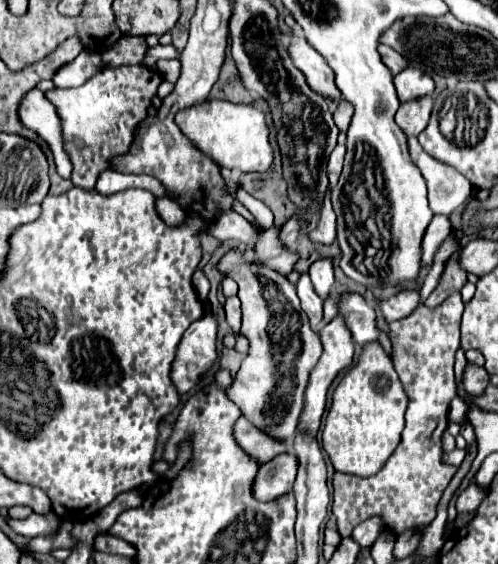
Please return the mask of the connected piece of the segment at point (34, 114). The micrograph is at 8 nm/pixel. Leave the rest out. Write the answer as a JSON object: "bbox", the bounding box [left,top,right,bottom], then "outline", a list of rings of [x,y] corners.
{"bbox":[20,90,72,178],"outline":[[[30,90],[22,104],[20,104],[20,120],[26,128],[38,132],[50,146],[56,162],[56,170],[62,178],[70,178],[72,174],[72,162],[64,150],[64,138],[60,130],[60,116],[56,114],[56,108],[52,102],[48,102],[46,94],[42,90]]]}

